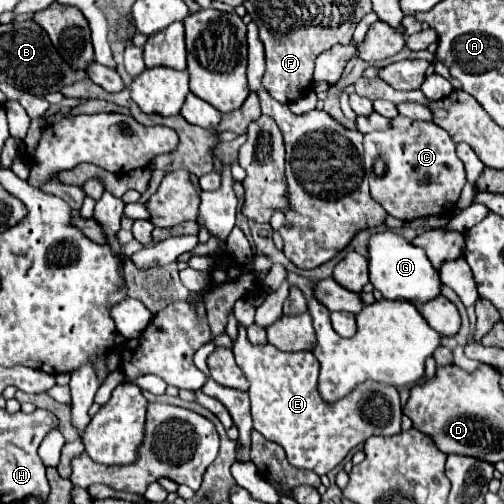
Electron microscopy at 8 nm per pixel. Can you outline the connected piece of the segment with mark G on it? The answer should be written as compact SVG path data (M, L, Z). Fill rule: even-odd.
M393 232L373 234L369 240L369 278L375 290L387 300L409 300L417 308L425 302L441 296L441 274L423 254L423 248L413 246L403 236Z

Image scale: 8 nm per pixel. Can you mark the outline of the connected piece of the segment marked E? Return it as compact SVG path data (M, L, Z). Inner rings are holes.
M239 328L239 338L233 344L233 354L237 366L243 370L249 382L249 396L251 396L251 414L253 414L253 428L261 432L267 440L277 442L283 446L285 454L289 456L289 464L303 470L313 470L319 476L333 470L349 450L363 444L369 436L395 436L401 432L401 404L399 392L393 386L377 384L377 382L363 382L351 394L337 400L335 404L327 404L321 400L317 392L317 374L319 362L311 352L281 352L271 344L265 346L251 346L247 340L245 328Z

